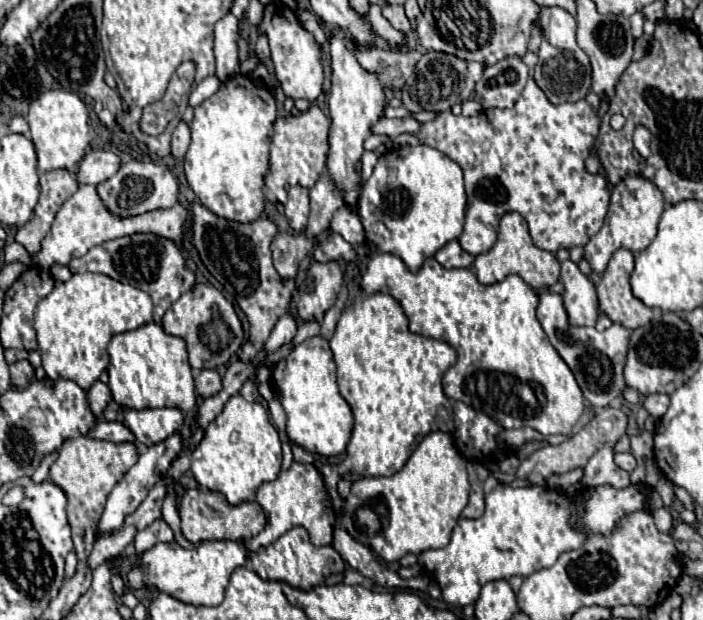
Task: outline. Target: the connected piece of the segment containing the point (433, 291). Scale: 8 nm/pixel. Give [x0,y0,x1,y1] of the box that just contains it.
[361,254,585,436]

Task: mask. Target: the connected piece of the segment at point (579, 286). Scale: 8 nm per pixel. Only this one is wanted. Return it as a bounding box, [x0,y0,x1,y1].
[561,260,599,326]

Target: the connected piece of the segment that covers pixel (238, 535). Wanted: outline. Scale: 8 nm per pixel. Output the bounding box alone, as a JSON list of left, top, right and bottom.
[179,488,267,542]

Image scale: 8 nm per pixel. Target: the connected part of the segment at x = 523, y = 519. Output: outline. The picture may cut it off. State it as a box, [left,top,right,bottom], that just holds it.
[419,486,585,604]

